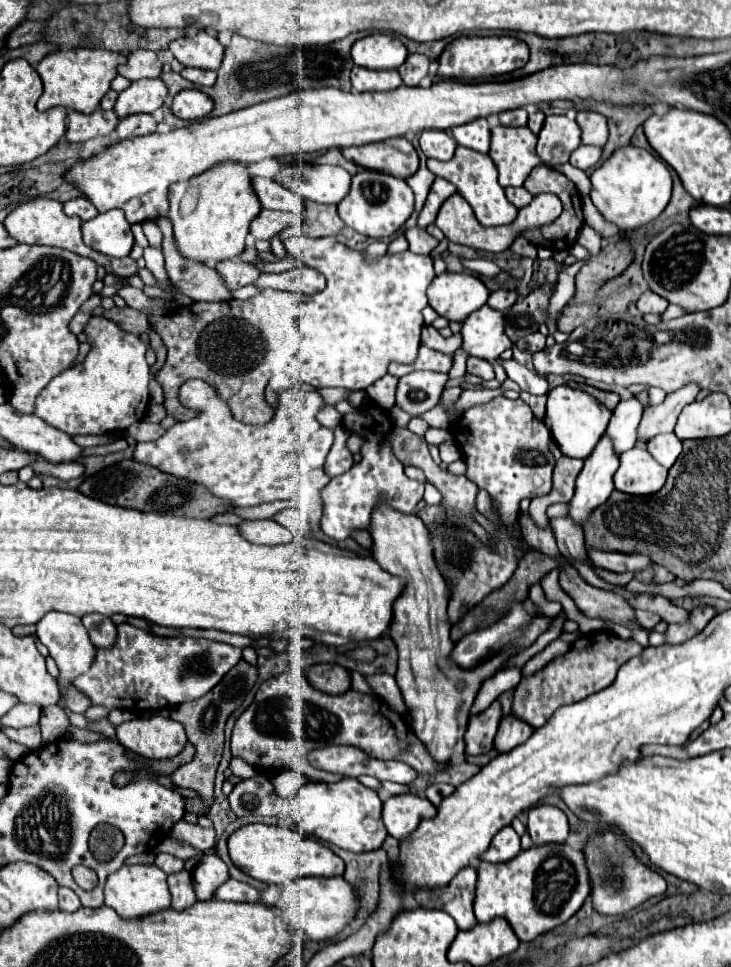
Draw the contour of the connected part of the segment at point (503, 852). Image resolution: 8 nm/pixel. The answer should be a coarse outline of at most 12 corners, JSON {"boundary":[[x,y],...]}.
{"boundary":[[508,825],[494,835],[482,859],[504,863],[520,853],[520,837]]}

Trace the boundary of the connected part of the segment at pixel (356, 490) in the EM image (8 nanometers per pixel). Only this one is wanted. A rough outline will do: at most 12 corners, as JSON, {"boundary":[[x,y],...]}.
{"boundary":[[376,403],[344,415],[362,461],[322,489],[322,531],[370,531],[380,503],[412,513],[424,483],[392,453]]}

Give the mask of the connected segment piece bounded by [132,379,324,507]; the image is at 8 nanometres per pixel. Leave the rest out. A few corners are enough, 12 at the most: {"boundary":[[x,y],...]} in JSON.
{"boundary":[[200,379],[198,411],[134,461],[202,483],[234,507],[298,497],[300,451],[324,401],[281,391],[246,425]]}

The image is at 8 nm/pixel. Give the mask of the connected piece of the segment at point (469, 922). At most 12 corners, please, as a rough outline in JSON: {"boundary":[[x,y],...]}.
{"boundary":[[462,869],[440,889],[420,889],[420,907],[454,917],[458,929],[476,925],[476,869]]}

